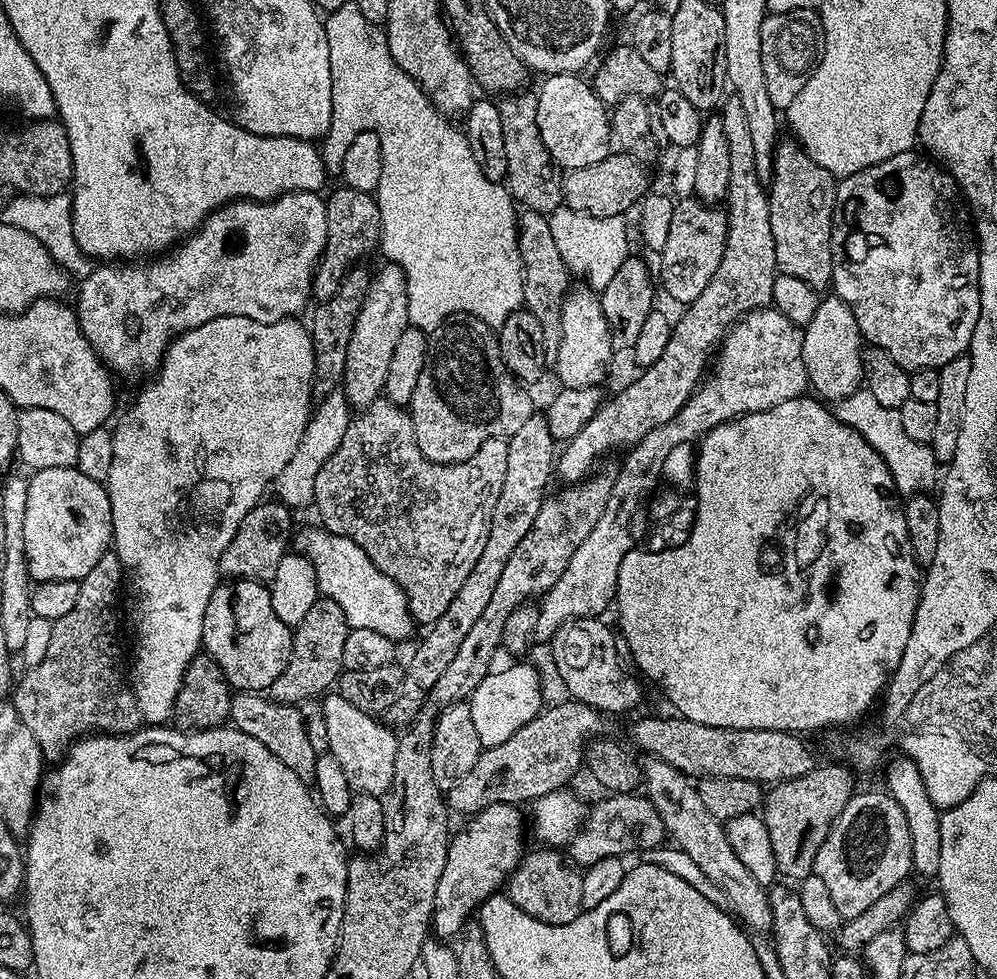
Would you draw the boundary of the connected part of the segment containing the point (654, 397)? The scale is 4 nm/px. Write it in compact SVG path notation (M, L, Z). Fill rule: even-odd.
M735 98L725 99L718 115L722 118L722 130L730 150L730 186L726 201L728 233L726 250L722 250L722 262L718 262L718 270L714 270L714 278L710 278L706 290L702 290L702 294L698 294L698 298L694 298L694 302L690 302L681 311L684 313L674 320L666 350L662 350L658 362L647 365L641 371L644 373L637 380L630 381L617 396L609 400L607 397L594 418L590 418L590 422L586 422L586 426L582 426L582 430L578 430L578 434L563 445L554 472L559 479L560 476L564 479L565 485L577 484L593 475L596 456L604 456L615 448L627 450L646 438L650 430L662 426L662 422L670 422L670 418L686 406L693 392L700 387L720 341L733 324L748 312L771 305L778 269L774 234L770 231L766 184L758 178L758 170L754 166L754 145L746 114L742 111L742 102Z

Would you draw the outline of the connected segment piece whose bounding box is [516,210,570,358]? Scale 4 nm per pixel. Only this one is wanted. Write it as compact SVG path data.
M521 211L518 216L516 234L518 250L524 267L524 302L523 307L542 322L544 331L544 352L548 357L555 357L556 348L560 345L560 315L564 305L564 297L570 291L570 273L562 254L558 254L558 246L554 242L554 234L550 234L550 222L543 212Z

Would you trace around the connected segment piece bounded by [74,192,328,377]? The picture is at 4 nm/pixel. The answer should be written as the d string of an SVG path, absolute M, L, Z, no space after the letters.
M287 192L276 200L234 200L230 204L224 204L221 208L217 208L215 212L211 212L204 219L204 223L171 254L164 254L159 258L149 259L147 262L104 262L93 267L90 276L79 281L80 293L76 296L76 304L74 303L74 311L82 334L88 339L94 351L100 355L101 362L117 377L140 376L143 372L155 373L159 369L160 363L164 360L164 354L168 350L168 345L172 343L177 334L191 332L193 328L202 326L214 318L246 316L271 322L299 317L301 315L299 312L304 307L306 307L305 309L309 307L308 300L310 301L312 296L312 275L316 273L316 266L320 263L320 256L326 246L327 209L325 197L320 192Z

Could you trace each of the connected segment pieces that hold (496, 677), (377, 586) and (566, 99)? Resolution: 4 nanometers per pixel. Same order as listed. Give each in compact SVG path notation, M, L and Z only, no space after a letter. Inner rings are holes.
M512 662L509 668L493 670L472 691L466 703L470 706L470 718L474 721L478 738L484 748L498 746L498 742L506 742L510 734L517 732L526 722L539 716L542 711L540 704L540 684L536 681L536 672L528 662Z
M317 526L301 534L299 551L310 562L310 566L314 566L320 596L329 596L338 602L338 606L342 606L342 614L346 614L349 628L375 630L377 634L386 634L386 638L393 642L401 642L411 634L414 621L404 590L382 574L374 562L370 562L366 550L362 550L358 542Z
M574 72L545 75L544 85L536 92L538 134L542 134L542 142L553 164L564 170L602 162L602 158L609 156L614 144L609 109L600 101L591 83L582 77Z

